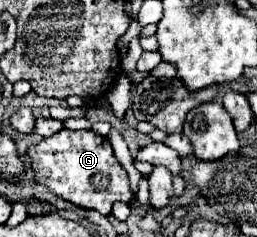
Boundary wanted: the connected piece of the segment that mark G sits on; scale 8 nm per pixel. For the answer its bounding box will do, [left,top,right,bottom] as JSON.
[25,129,131,215]

